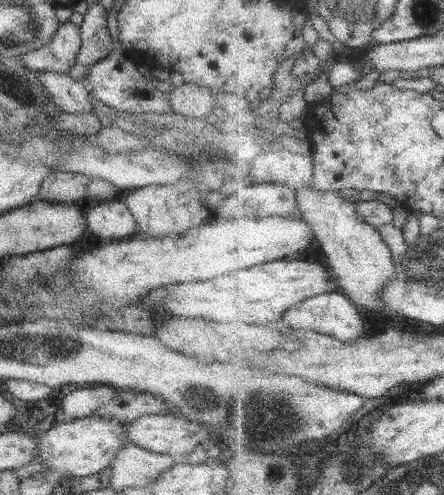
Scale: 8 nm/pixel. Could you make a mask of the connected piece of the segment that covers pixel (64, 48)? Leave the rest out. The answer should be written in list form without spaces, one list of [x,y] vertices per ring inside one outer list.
[[[67,21],[60,23],[53,36],[42,47],[20,54],[18,61],[32,73],[34,71],[67,73],[75,64],[80,46],[79,27]]]

